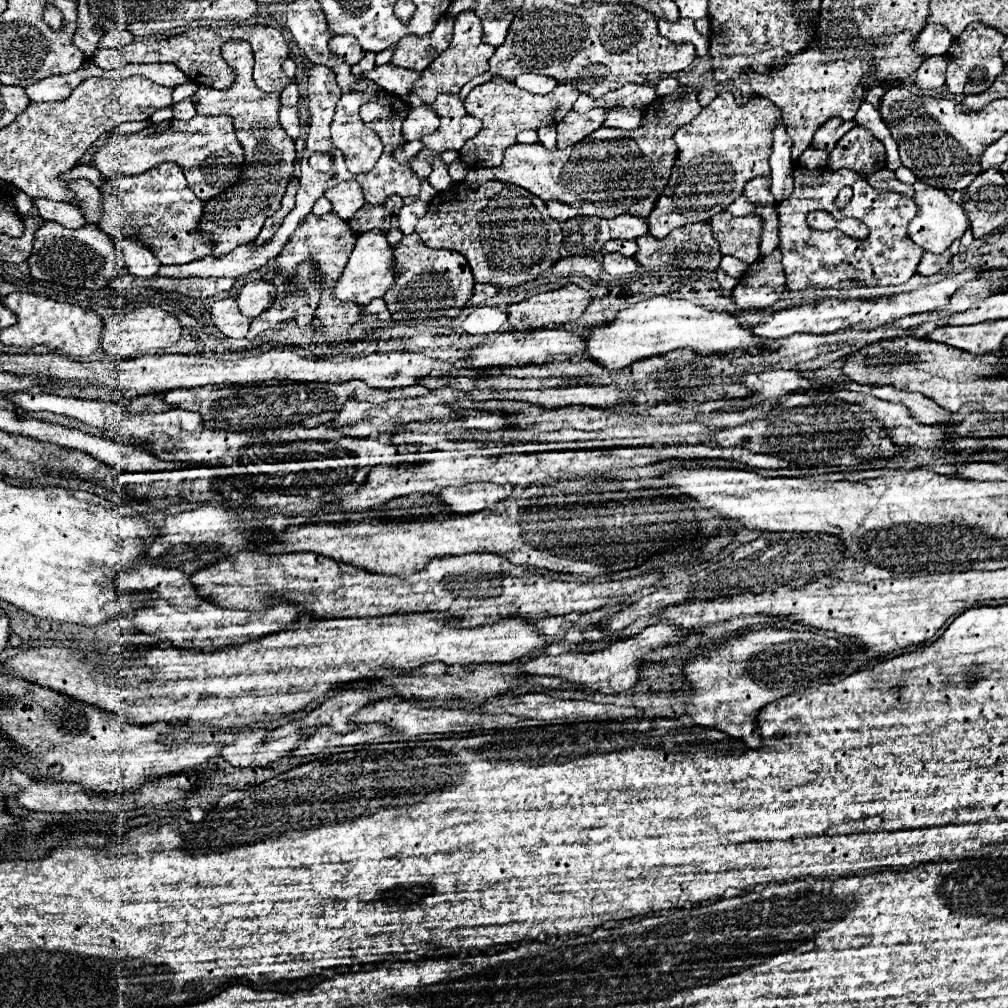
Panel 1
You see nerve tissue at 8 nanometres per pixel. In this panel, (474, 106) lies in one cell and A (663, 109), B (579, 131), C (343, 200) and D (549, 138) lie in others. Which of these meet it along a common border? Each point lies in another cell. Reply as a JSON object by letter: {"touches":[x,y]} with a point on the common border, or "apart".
{"A":{"touches":[496,165]},"B":{"touches":[564,117]},"C":"apart","D":{"touches":[545,126]}}

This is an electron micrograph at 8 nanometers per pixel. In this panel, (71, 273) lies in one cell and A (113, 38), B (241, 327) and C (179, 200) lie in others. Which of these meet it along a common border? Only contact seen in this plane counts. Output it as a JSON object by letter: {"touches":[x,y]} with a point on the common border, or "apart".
{"A":"apart","B":"apart","C":{"touches":[106,232]}}

